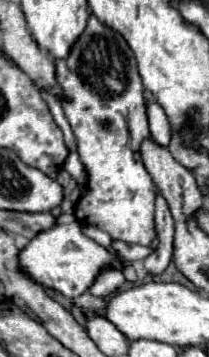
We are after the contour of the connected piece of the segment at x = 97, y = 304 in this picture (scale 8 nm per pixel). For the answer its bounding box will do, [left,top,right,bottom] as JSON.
[74,292,108,312]

